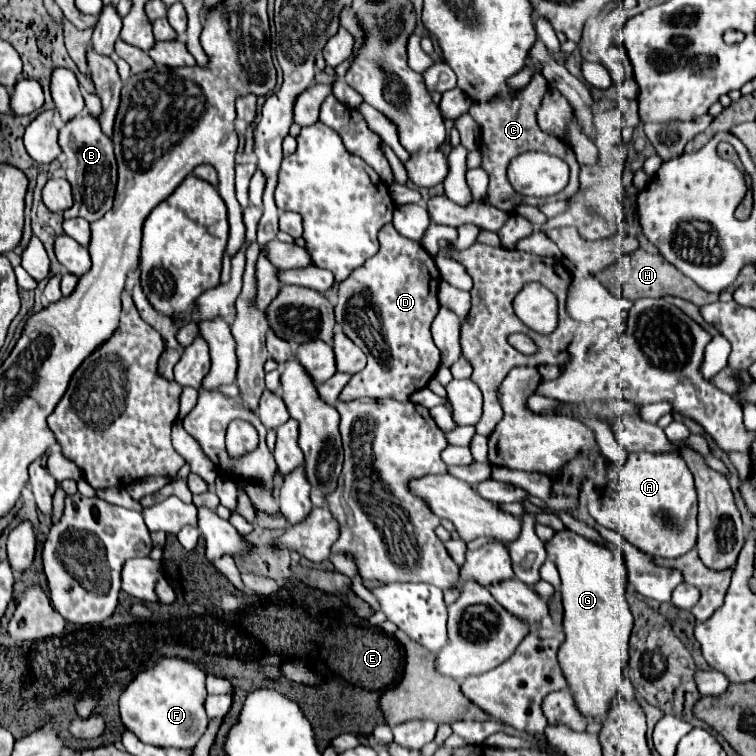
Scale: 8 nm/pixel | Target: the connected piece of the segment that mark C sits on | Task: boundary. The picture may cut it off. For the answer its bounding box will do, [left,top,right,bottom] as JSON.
[468,72,580,214]

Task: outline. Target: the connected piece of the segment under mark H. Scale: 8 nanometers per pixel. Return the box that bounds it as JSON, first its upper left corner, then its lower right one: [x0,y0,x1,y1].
[616,248,716,306]

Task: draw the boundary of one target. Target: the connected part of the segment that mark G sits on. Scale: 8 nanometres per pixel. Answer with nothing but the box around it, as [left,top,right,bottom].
[544,530,634,724]

